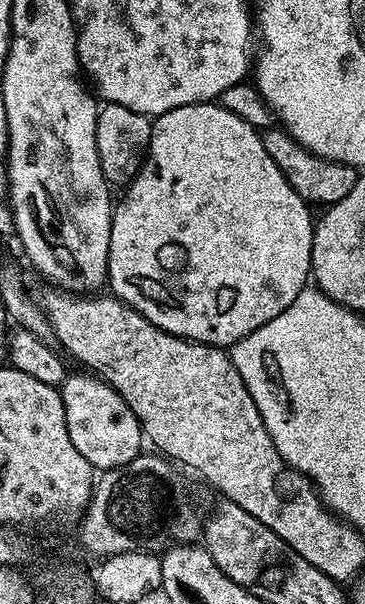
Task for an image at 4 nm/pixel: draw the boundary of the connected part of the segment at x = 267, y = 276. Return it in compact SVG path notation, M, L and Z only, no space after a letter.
M221 103L176 107L153 118L146 162L123 193L126 194L123 195L122 202L119 205L117 202L110 214L110 250L106 264L108 289L119 301L144 315L144 319L148 319L148 323L152 323L157 329L186 341L198 341L201 345L229 347L244 339L244 335L256 331L256 327L264 327L268 319L276 319L276 315L280 315L284 307L288 307L288 303L292 303L292 299L296 299L296 295L300 295L300 291L307 288L311 280L310 260L315 226L312 217L310 221L311 206L300 195L296 195L296 191L292 191L280 167L272 163L268 151L264 151L262 133L244 123L240 115L232 115L232 111L228 111Z

